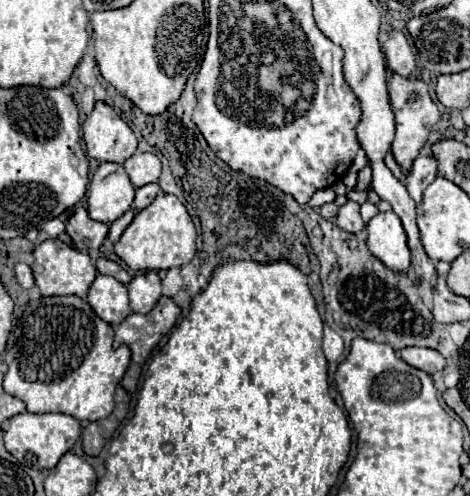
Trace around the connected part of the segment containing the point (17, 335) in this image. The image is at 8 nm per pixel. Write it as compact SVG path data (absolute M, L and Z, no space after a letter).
M49 296L31 300L25 306L23 316L21 320L17 320L13 330L15 344L7 358L9 370L3 380L5 392L23 400L27 410L35 414L63 412L77 420L89 420L89 422L107 418L115 408L113 400L115 388L121 382L131 360L131 350L125 344L119 346L117 350L113 348L113 334L115 332L111 324L101 320L93 312L89 302L79 296Z

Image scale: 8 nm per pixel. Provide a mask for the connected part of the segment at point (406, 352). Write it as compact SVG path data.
M409 346L409 348L399 350L399 356L407 364L411 364L411 366L415 366L419 370L425 370L427 374L435 374L435 372L439 372L439 370L445 368L445 358L437 350L433 350L433 348Z

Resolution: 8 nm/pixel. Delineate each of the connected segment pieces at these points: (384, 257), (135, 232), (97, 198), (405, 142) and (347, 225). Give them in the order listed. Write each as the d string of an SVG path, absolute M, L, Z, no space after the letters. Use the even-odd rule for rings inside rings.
M379 212L367 224L367 246L371 254L393 272L407 272L411 266L411 252L401 218L391 212Z
M159 194L153 204L137 212L115 244L115 254L133 270L167 270L191 262L195 256L195 238L195 224L181 200L171 194Z
M103 162L89 184L87 210L93 220L115 222L133 204L135 186L131 184L123 164Z
M393 72L389 76L389 98L391 98L391 108L395 114L395 126L397 126L397 134L391 144L391 152L393 152L395 160L399 162L399 166L403 168L403 174L407 174L413 160L419 156L419 150L423 148L425 140L429 138L431 126L435 122L439 122L441 112L439 112L437 104L431 100L427 84L419 78L405 78L405 76L399 76Z
M347 200L345 206L339 208L339 214L337 214L337 226L345 232L351 232L351 234L357 234L365 228L363 220L361 220L361 214L359 214L359 204L353 202L353 200Z

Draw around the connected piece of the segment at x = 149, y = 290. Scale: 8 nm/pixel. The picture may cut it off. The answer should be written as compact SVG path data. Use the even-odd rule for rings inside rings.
M145 272L135 276L129 284L129 302L133 312L149 314L161 298L161 278L157 272Z

